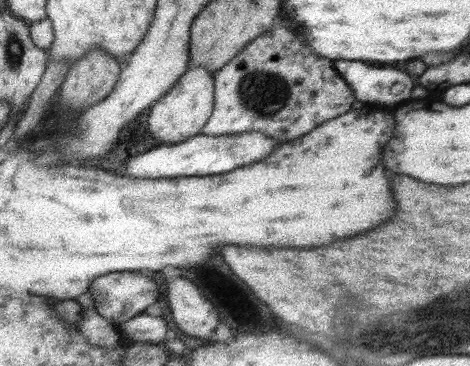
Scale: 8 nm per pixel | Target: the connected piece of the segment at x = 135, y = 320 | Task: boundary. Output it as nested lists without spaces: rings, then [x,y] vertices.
[[[143,312],[122,322],[117,330],[125,341],[162,344],[168,329],[161,316],[151,316]]]

